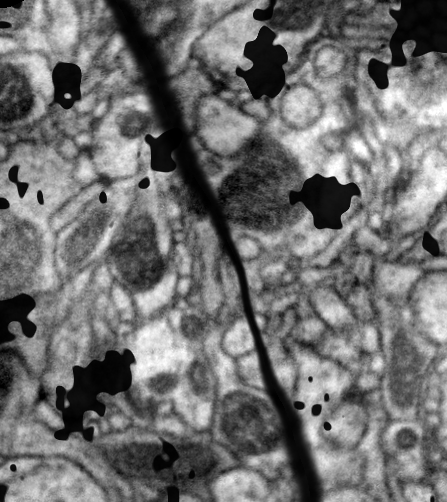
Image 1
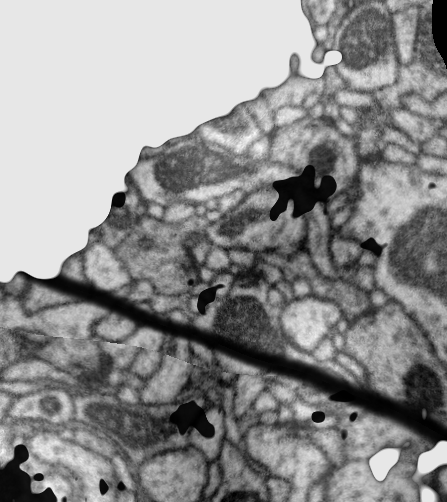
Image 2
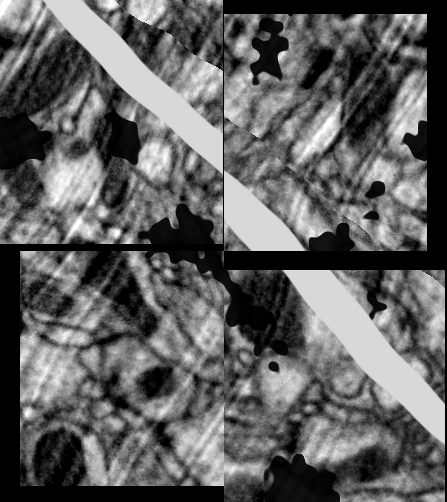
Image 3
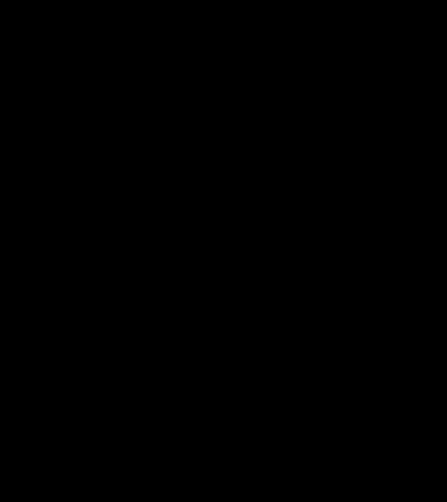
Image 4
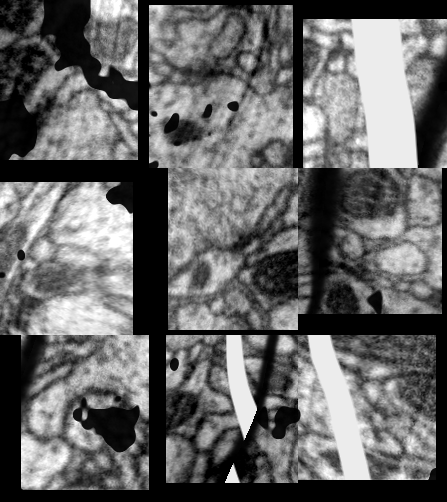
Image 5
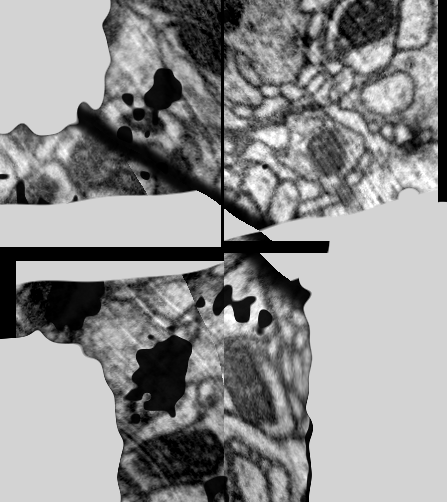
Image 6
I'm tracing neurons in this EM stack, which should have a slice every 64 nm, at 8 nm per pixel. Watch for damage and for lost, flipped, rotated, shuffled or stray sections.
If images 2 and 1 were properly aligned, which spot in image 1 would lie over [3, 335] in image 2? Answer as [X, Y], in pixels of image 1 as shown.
[327, 493]

